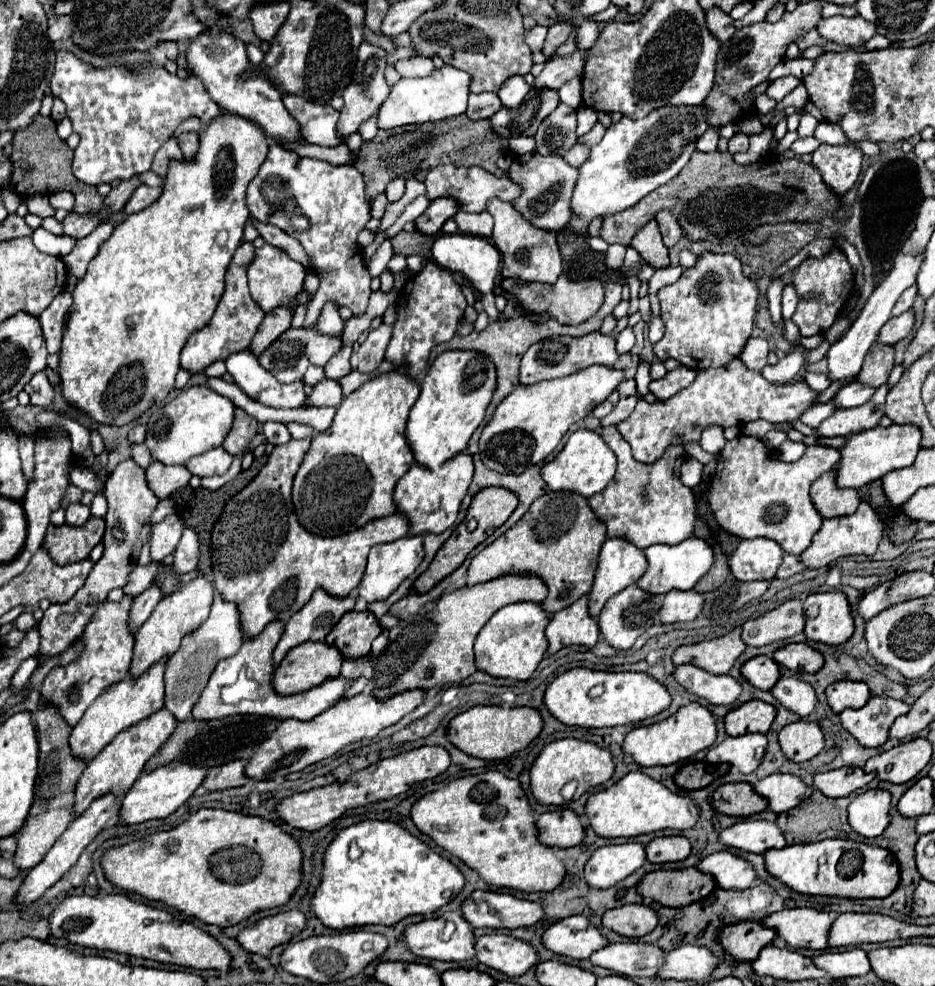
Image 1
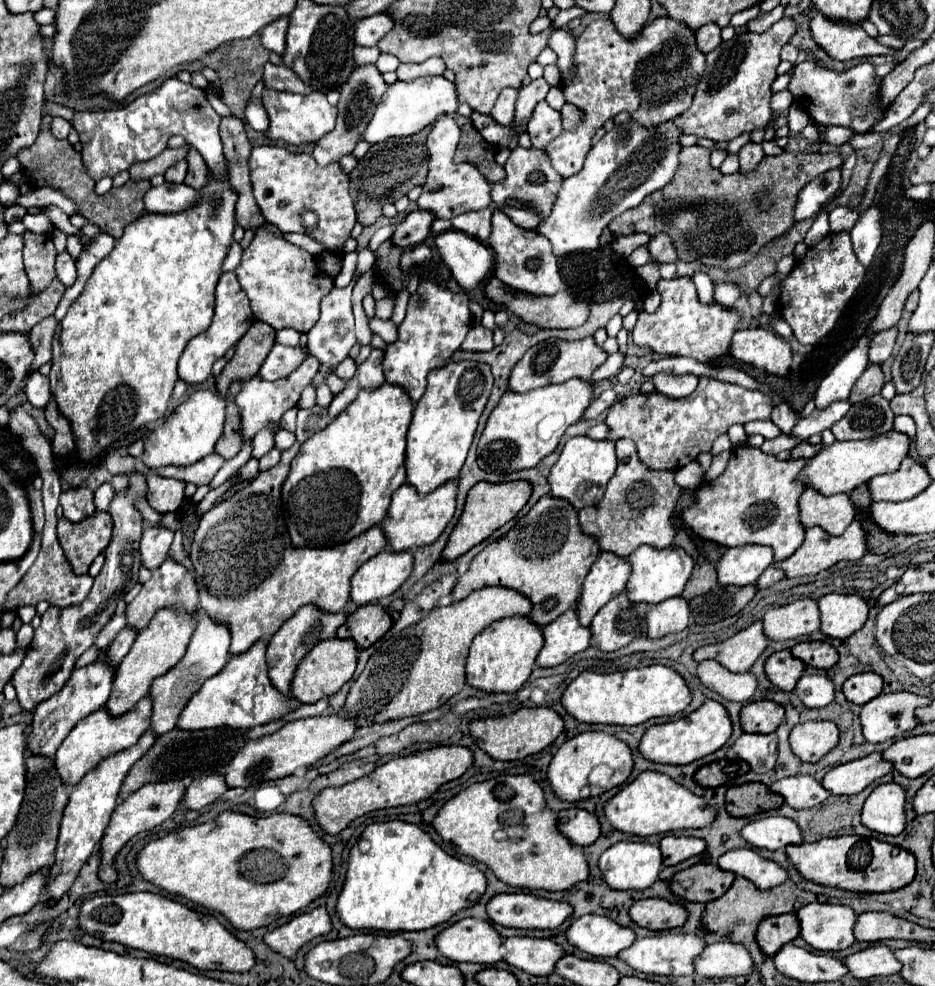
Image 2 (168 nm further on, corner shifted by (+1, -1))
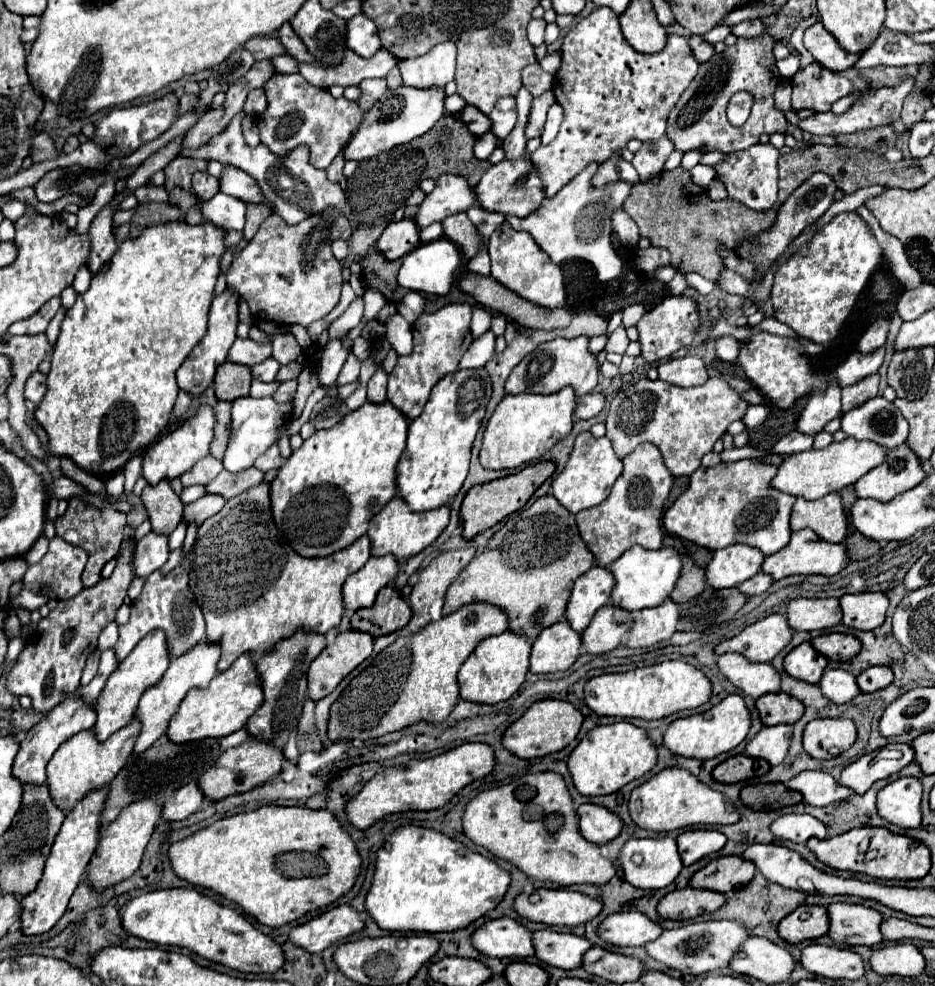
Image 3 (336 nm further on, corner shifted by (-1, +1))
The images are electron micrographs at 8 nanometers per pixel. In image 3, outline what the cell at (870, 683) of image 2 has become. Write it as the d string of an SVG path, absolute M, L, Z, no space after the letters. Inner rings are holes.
M870 666L858 676L858 686L862 692L876 692L892 684L894 672L888 666Z

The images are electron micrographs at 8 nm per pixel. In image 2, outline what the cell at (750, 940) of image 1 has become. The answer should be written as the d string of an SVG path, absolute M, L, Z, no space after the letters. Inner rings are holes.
M794 914L766 916L756 930L756 942L760 950L772 956L780 946L792 942L798 936L798 924Z

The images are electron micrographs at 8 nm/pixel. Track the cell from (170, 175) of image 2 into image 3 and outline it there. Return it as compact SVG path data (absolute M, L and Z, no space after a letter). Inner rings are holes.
M174 158L166 168L166 184L164 188L170 192L174 188L182 188L186 192L192 190L192 174L194 172L206 172L208 162L206 160L194 160L194 158Z

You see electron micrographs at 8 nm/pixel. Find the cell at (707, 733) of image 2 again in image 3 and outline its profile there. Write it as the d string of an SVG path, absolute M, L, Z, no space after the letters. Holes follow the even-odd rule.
M730 694L718 706L710 708L704 714L694 714L694 716L688 716L688 718L674 720L664 734L664 744L674 754L680 754L680 756L686 756L686 758L708 760L708 758L716 758L724 752L734 750L746 738L750 724L752 724L750 712L746 708L744 698L740 694Z

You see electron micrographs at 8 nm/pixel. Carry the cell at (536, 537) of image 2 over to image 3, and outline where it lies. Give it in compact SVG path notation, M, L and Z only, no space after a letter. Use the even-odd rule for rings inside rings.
M546 494L530 508L506 518L486 548L452 582L442 614L448 616L470 602L488 602L508 614L508 630L534 640L544 628L562 620L576 578L592 566L594 556L578 534L574 514Z

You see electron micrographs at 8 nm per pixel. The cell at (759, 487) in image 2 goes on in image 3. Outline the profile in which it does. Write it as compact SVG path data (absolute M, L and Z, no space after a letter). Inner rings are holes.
M758 460L720 462L718 466L700 466L688 484L688 490L676 498L666 510L664 528L688 542L706 550L722 550L730 544L746 544L758 548L762 554L782 550L790 540L790 512L796 502L794 496L782 494L770 486L776 466Z

